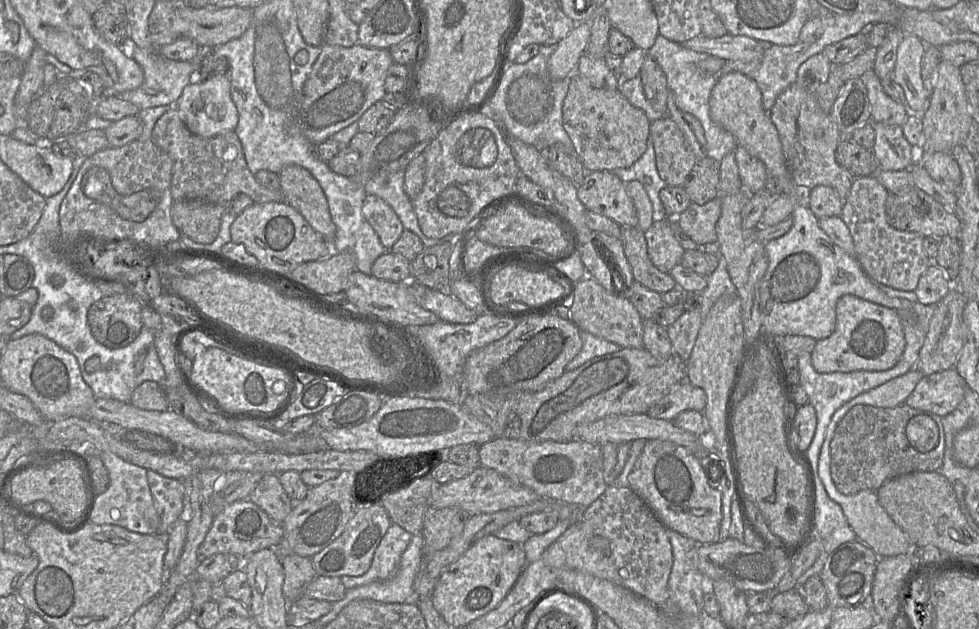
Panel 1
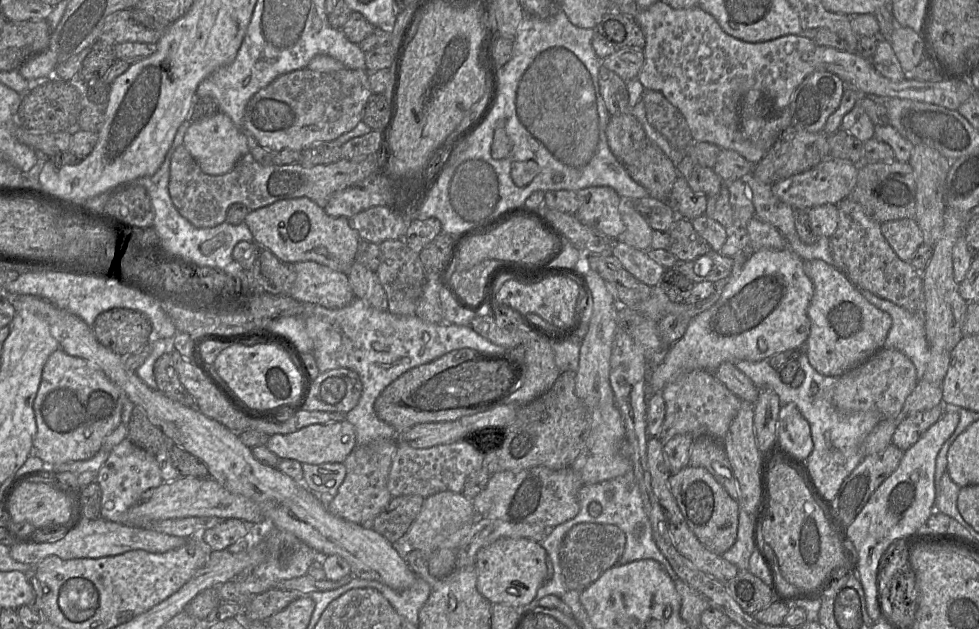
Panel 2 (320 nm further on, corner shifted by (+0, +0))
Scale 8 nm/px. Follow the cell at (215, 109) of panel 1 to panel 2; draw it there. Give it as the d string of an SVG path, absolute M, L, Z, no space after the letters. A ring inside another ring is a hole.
M220 111L211 117L192 121L185 133L183 145L205 174L215 176L231 171L241 157L250 151L246 135L228 115Z

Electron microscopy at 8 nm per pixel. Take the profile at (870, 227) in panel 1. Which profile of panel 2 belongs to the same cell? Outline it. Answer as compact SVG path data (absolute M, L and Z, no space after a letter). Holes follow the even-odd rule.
M915 219L892 220L880 224L880 230L896 255L910 262L924 238Z

